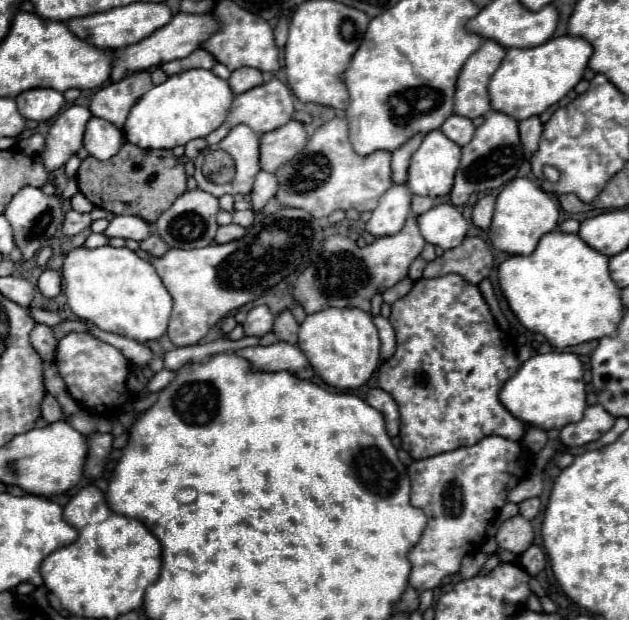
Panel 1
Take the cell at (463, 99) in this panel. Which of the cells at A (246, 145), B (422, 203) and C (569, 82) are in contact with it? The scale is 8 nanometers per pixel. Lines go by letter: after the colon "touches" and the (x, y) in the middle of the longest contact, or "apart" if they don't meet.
A: apart
B: apart
C: touches (491, 78)

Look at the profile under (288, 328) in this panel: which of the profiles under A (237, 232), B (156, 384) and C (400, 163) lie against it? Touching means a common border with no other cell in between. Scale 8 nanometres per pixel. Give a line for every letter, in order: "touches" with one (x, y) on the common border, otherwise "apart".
A: apart
B: apart
C: apart

